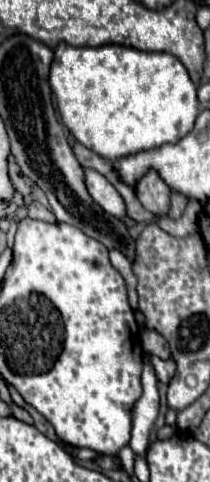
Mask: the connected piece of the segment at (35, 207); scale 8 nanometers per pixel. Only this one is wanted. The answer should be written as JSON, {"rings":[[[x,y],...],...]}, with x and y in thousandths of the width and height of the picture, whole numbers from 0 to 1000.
{"rings":[[[171,413],[143,417],[143,425],[133,425],[133,446],[143,446],[152,454],[200,454],[200,459],[257,459],[257,454],[267,454],[257,442],[229,438],[210,425],[190,425]]]}

